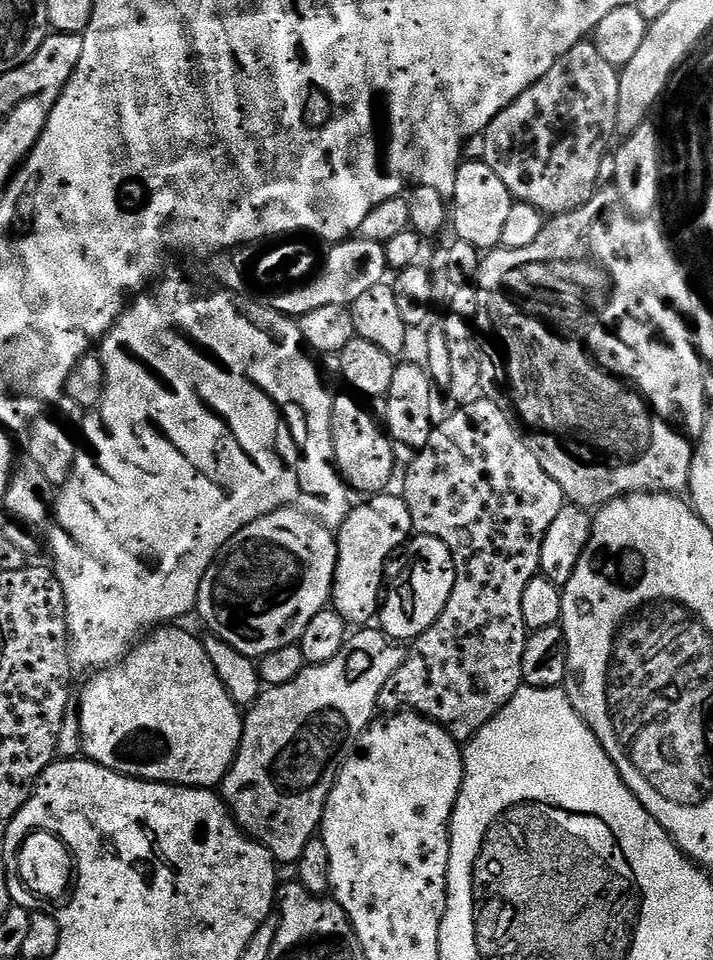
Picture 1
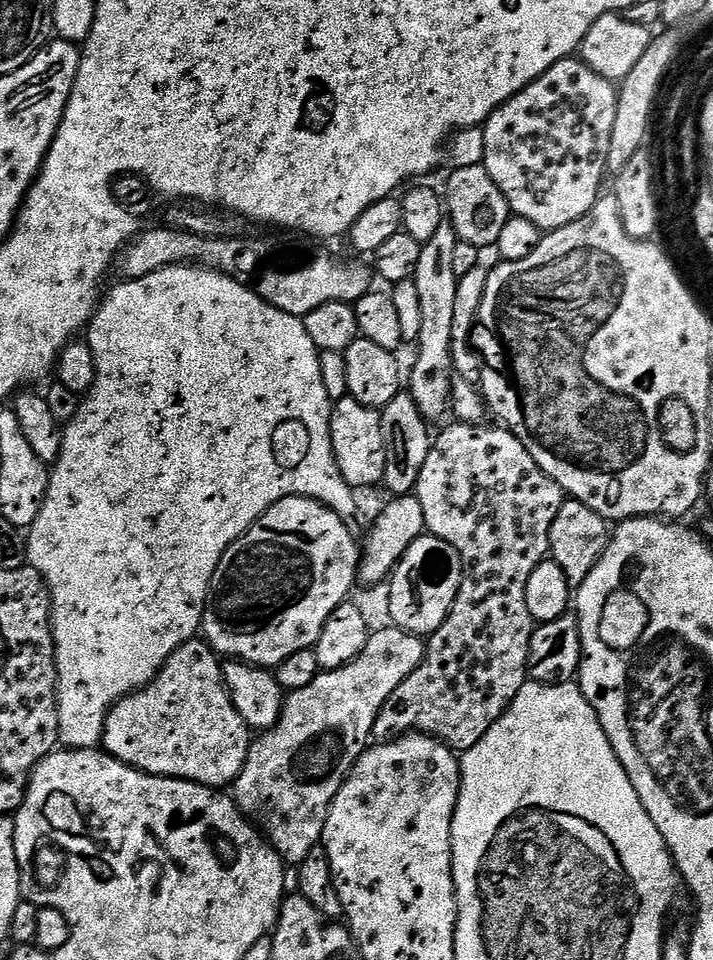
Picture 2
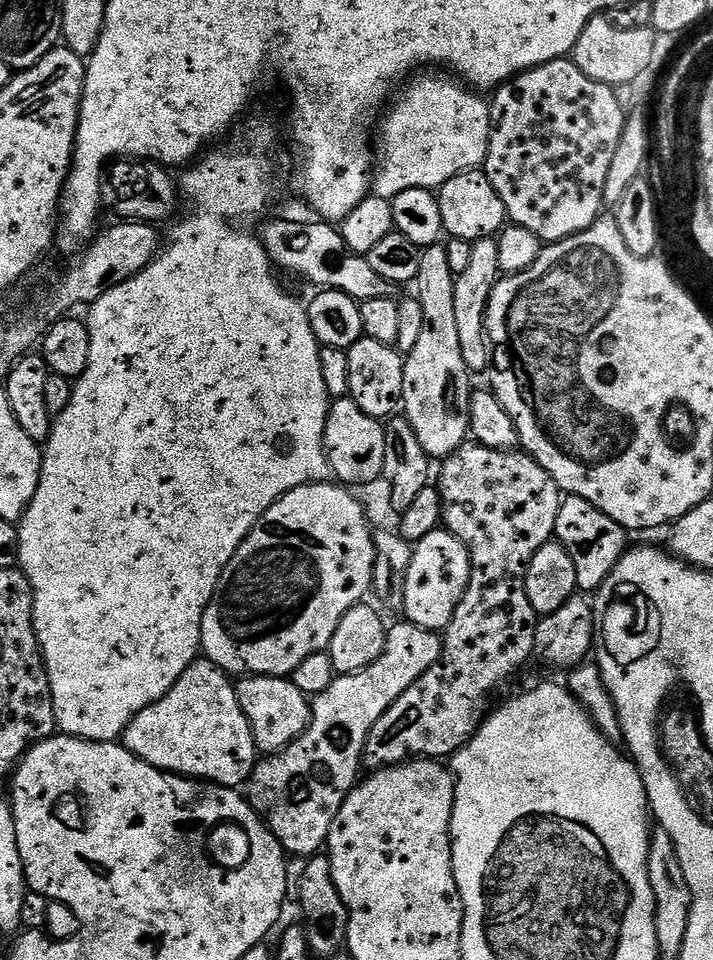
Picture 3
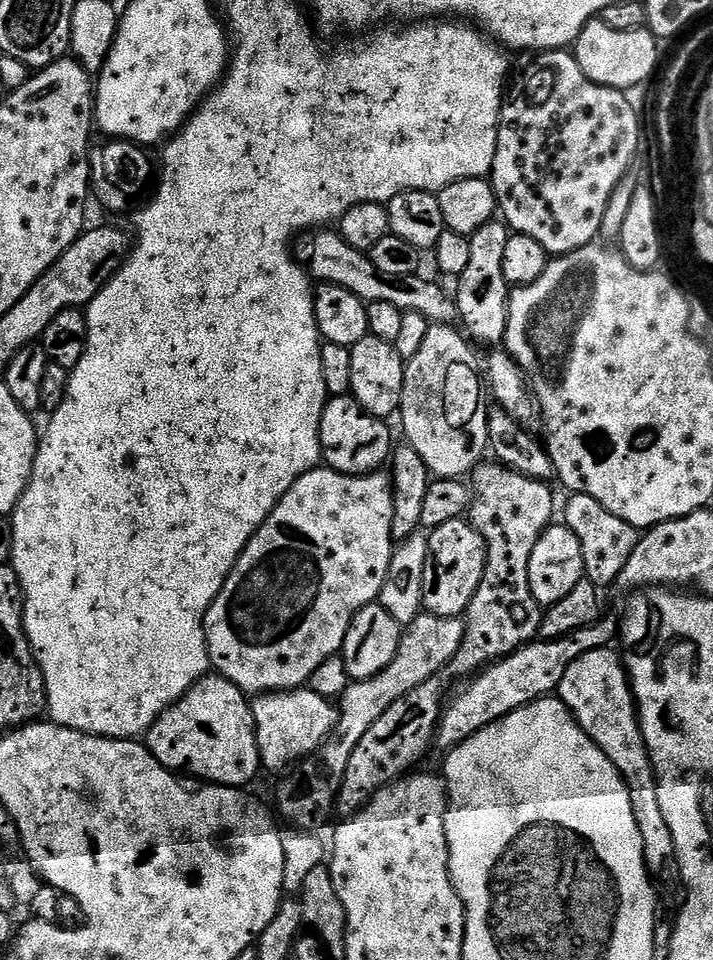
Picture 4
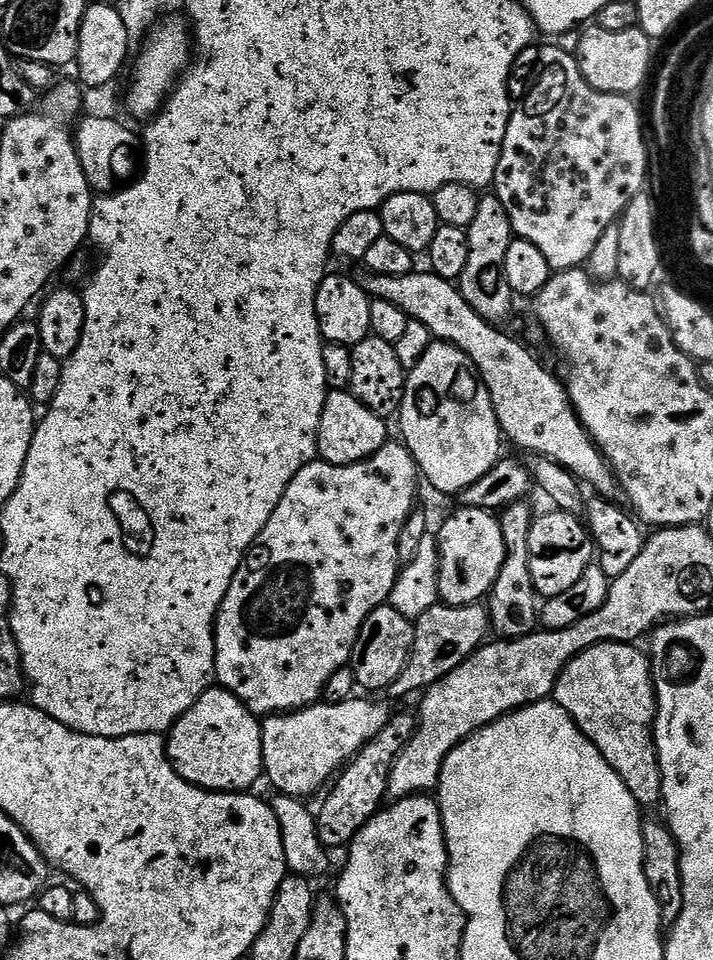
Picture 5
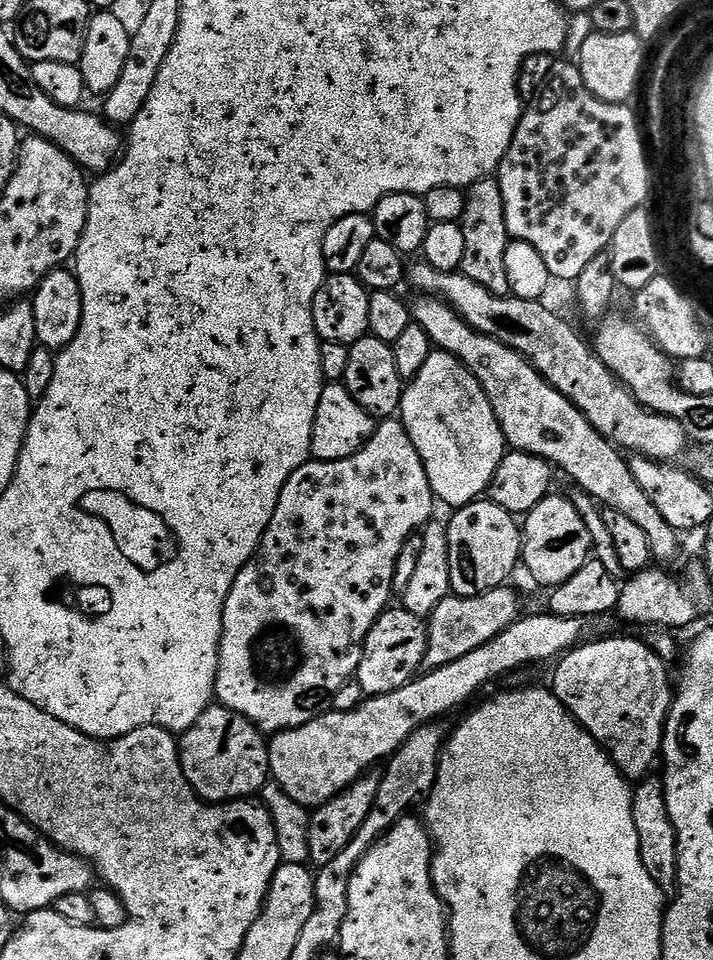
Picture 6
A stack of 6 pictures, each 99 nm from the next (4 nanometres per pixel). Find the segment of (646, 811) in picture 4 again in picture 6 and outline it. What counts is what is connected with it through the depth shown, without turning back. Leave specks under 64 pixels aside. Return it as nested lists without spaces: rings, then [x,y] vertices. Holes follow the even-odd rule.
[[[612,636],[609,640],[596,640],[593,644],[589,642],[581,643],[579,646],[567,651],[563,656],[559,657],[558,663],[555,665],[556,673],[552,676],[551,691],[561,700],[568,709],[568,713],[578,721],[589,734],[599,742],[601,748],[608,753],[608,756],[616,764],[616,768],[624,775],[624,779],[629,782],[639,782],[649,775],[648,772],[652,767],[657,767],[658,761],[662,756],[664,747],[664,726],[668,723],[668,711],[672,708],[672,698],[674,695],[673,685],[668,685],[668,668],[669,665],[662,658],[658,658],[658,654],[654,654],[654,650],[648,648],[647,643],[643,639],[631,640],[628,636]]]

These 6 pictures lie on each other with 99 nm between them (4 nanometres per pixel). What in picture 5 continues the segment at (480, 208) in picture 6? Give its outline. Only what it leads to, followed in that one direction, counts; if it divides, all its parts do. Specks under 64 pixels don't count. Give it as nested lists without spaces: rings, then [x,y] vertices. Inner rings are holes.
[[[495,194],[481,195],[478,214],[467,230],[470,238],[470,259],[466,261],[466,270],[462,270],[458,281],[460,293],[483,320],[501,322],[500,320],[507,318],[514,303],[510,282],[506,282],[504,273],[506,250],[510,250],[514,239],[510,214],[506,214],[506,206],[502,206]]]

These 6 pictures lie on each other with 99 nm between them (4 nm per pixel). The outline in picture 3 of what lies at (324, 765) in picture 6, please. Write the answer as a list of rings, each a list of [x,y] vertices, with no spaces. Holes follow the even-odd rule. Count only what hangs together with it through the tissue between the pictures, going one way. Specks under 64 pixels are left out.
[[[245,676],[235,681],[238,706],[246,714],[261,753],[281,752],[308,729],[312,719],[309,697],[294,686],[291,678],[282,676]]]

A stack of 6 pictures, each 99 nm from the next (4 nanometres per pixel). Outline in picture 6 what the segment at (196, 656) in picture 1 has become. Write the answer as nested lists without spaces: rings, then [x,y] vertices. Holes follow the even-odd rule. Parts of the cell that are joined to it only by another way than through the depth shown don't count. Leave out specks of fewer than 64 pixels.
[[[209,706],[190,726],[190,730],[179,737],[180,765],[188,785],[196,791],[201,800],[210,804],[223,804],[230,800],[242,800],[257,795],[269,783],[268,771],[268,740],[265,733],[261,732],[242,714],[223,706]]]

